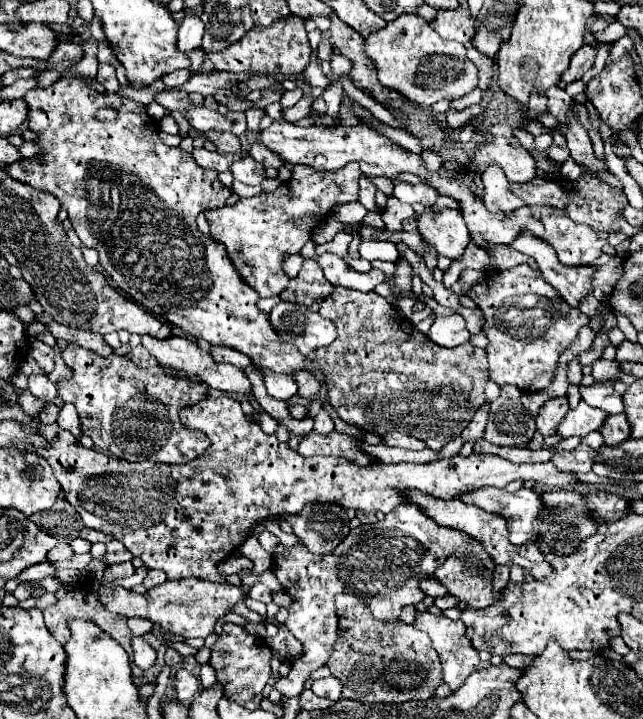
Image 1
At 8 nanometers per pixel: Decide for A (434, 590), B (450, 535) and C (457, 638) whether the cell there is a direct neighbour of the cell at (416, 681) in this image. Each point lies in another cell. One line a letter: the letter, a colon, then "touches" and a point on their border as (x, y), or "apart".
A: apart
B: touches (337, 617)
C: touches (432, 647)

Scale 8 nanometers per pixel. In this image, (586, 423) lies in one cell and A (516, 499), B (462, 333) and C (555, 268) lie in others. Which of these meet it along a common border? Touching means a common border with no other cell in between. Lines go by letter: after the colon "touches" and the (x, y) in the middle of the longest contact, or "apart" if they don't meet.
A: apart
B: apart
C: apart

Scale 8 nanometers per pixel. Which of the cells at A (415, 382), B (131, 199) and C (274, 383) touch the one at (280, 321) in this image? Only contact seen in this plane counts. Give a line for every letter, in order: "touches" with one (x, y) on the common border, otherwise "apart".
A: touches (335, 330)
B: touches (284, 340)
C: apart

